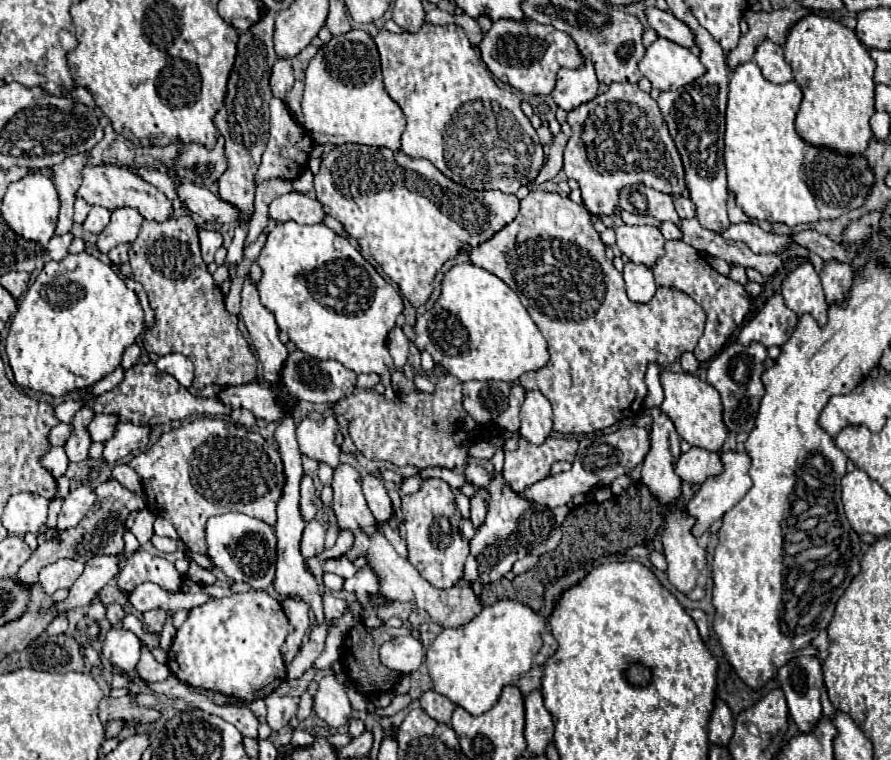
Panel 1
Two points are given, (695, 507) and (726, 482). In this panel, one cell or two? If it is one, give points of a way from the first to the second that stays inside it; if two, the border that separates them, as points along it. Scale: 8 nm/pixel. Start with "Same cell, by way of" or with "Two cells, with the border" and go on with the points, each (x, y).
Same cell, by way of (717, 505)

